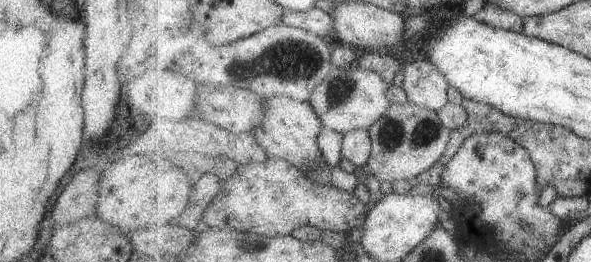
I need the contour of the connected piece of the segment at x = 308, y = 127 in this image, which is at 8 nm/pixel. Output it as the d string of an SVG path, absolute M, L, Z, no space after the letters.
M281 95L263 98L263 105L265 105L263 123L251 131L256 136L259 145L270 157L285 159L297 168L311 167L317 171L321 167L321 161L317 159L323 158L317 137L321 129L325 127L313 109L313 105Z

